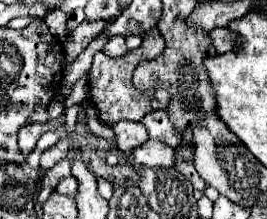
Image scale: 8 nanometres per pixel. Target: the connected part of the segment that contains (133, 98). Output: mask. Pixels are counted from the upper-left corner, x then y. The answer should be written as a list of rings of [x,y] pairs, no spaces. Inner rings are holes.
[[[151,28],[145,36],[143,36],[143,42],[139,48],[135,50],[129,50],[125,54],[125,58],[109,58],[105,56],[103,52],[97,52],[93,56],[93,64],[91,64],[91,70],[89,70],[89,102],[91,106],[97,110],[99,114],[99,120],[105,124],[105,126],[115,126],[117,122],[121,120],[133,120],[133,122],[141,122],[141,118],[149,112],[149,110],[155,110],[155,108],[165,108],[169,104],[169,94],[165,94],[165,90],[159,90],[159,92],[153,92],[153,94],[143,94],[143,92],[137,92],[133,86],[131,86],[131,76],[133,76],[133,70],[135,66],[145,60],[145,58],[155,58],[157,54],[161,54],[163,50],[163,36],[159,32],[159,28]]]

